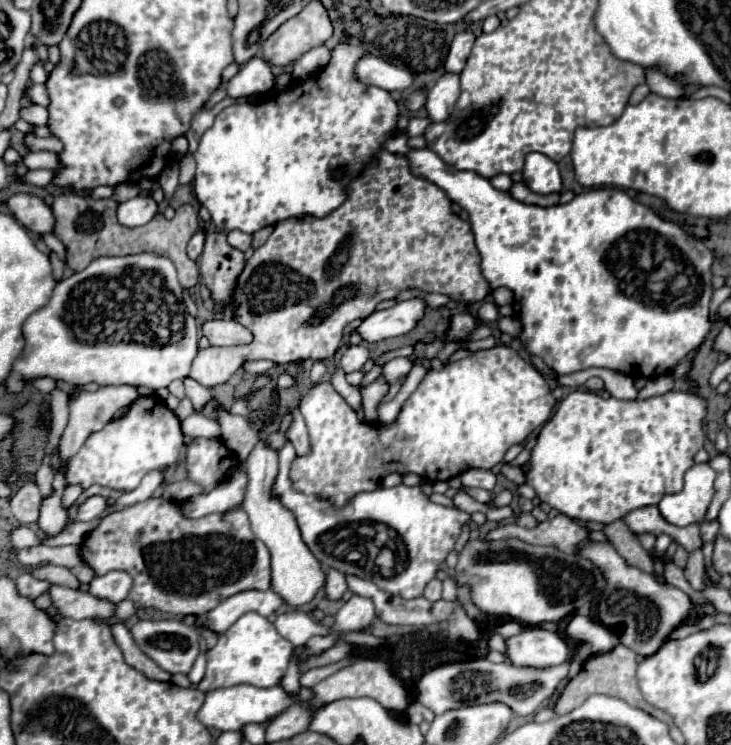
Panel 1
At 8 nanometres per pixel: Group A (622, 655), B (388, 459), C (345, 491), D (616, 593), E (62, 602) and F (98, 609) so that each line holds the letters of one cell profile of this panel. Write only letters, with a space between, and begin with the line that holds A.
A
B C
D
E F

